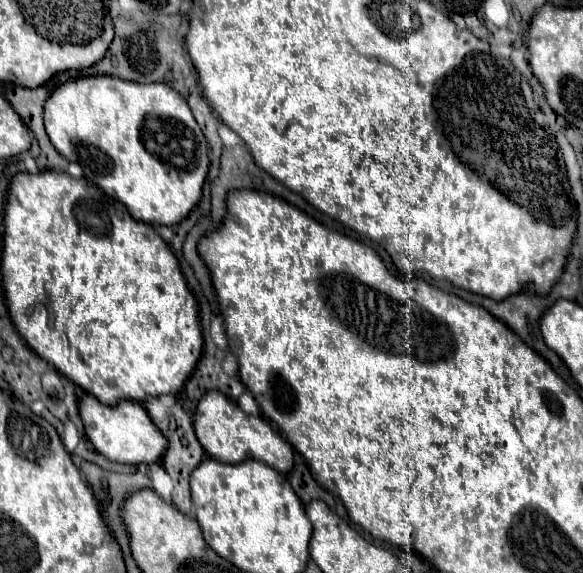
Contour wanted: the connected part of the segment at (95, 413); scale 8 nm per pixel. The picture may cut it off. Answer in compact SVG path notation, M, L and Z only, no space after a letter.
M84 394L80 400L80 416L84 422L84 432L96 452L104 454L112 462L150 464L158 462L168 448L166 436L156 428L156 424L140 402L120 400L116 406L104 406L96 396Z

